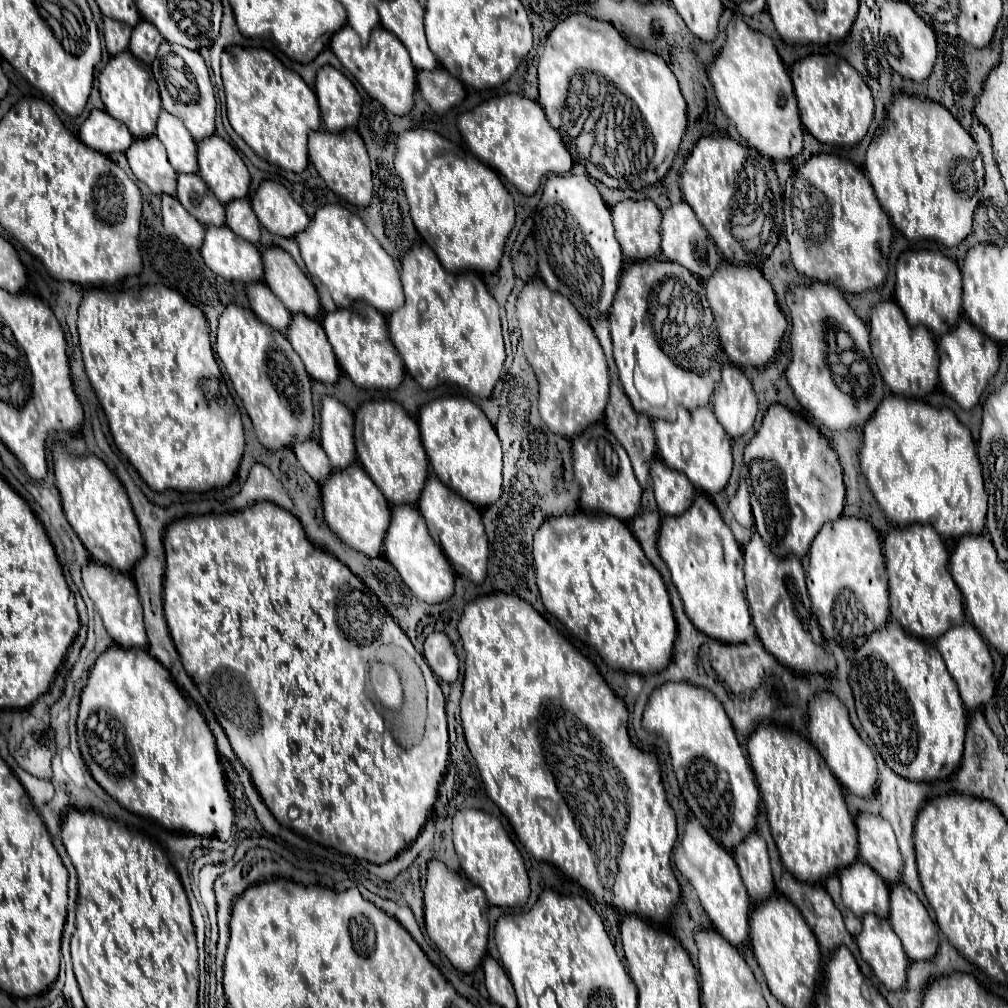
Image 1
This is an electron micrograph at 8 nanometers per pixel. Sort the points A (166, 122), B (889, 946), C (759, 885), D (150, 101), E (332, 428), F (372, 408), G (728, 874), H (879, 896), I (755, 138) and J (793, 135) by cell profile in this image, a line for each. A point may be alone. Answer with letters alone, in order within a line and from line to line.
A
B
C
D
E
F
G
H
I J

